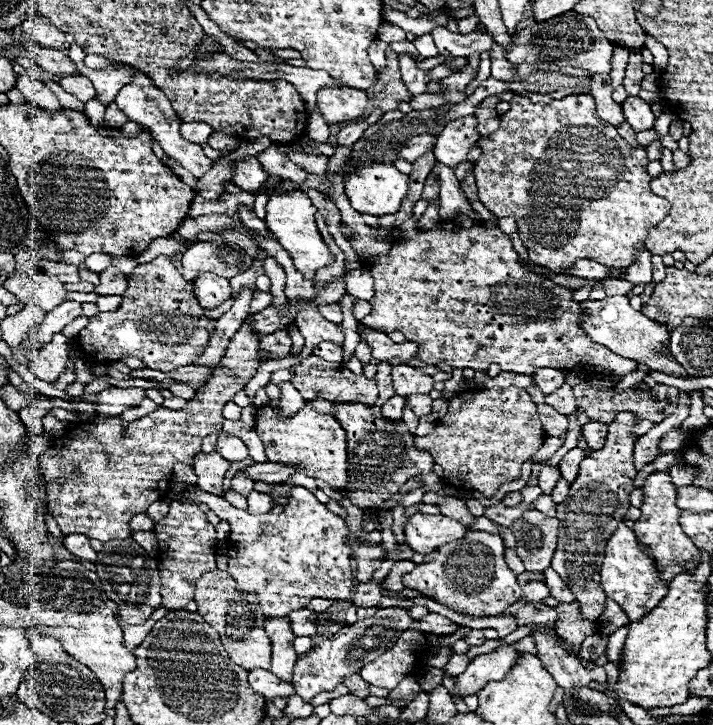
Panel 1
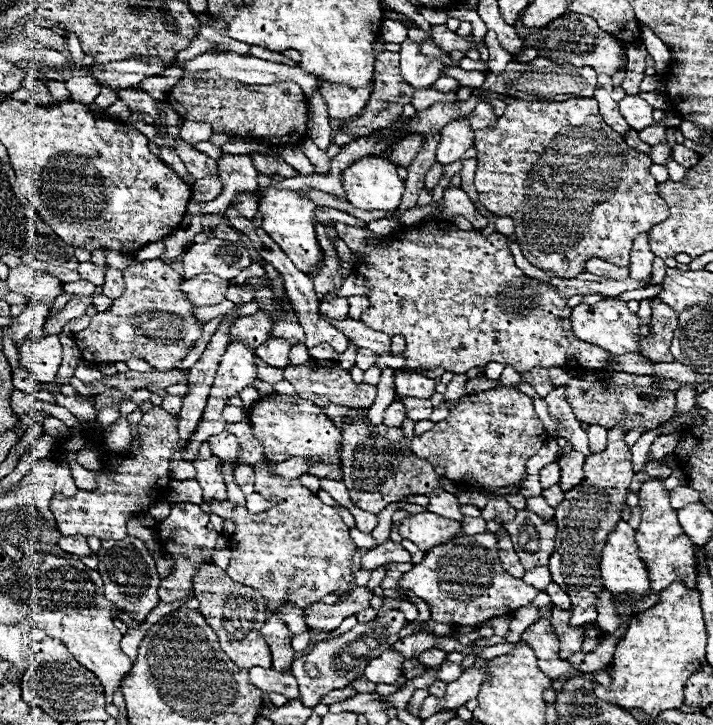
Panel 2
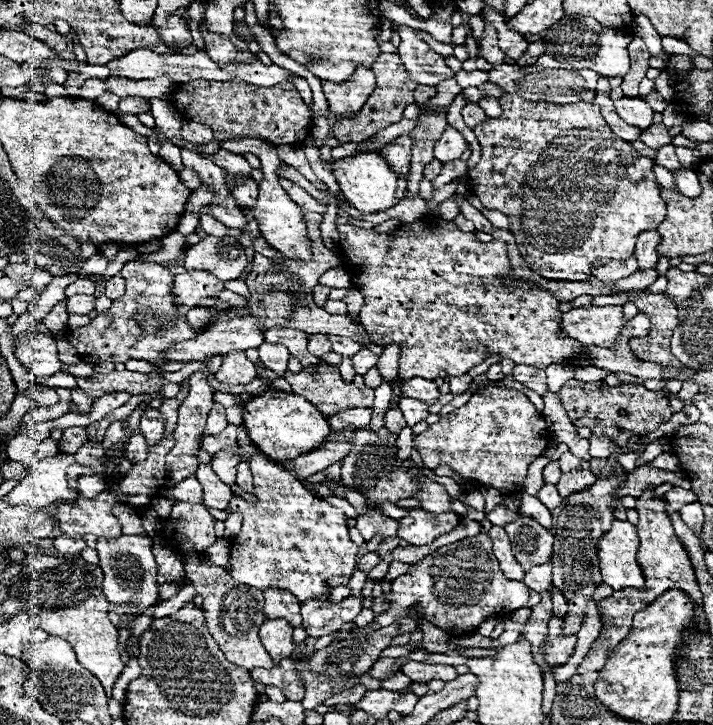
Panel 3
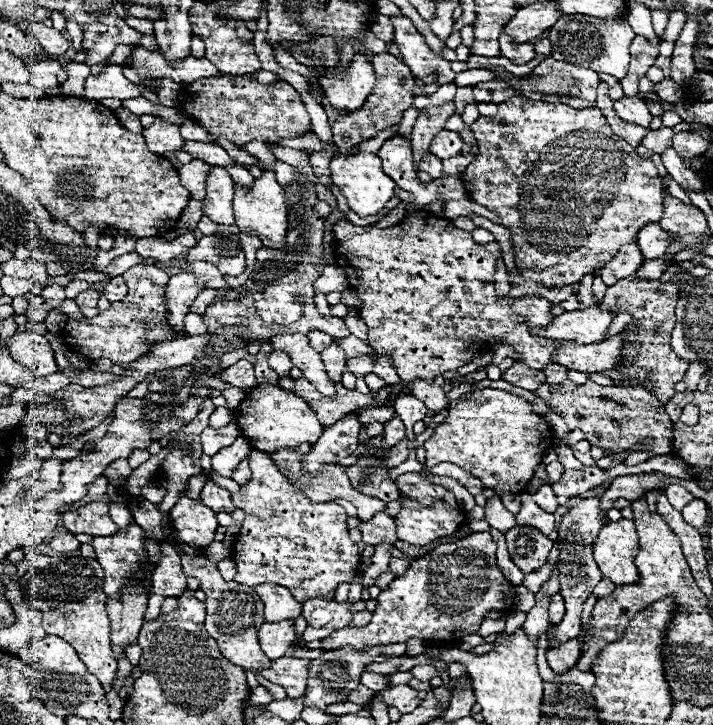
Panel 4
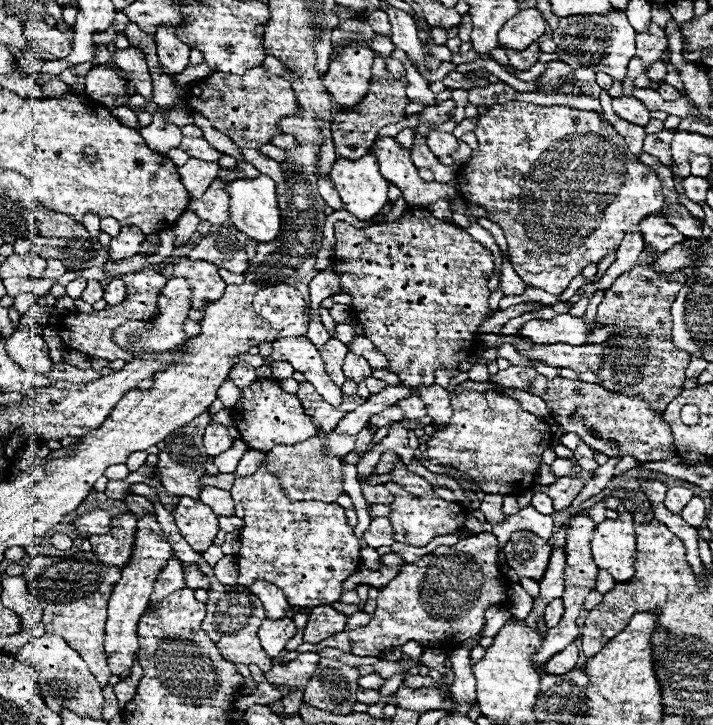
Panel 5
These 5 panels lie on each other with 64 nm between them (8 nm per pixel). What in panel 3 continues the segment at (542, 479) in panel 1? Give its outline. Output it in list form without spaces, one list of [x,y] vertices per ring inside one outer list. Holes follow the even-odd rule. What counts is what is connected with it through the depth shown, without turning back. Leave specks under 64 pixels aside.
[[[550,462],[546,468],[544,468],[544,482],[548,482],[548,484],[556,484],[558,480],[560,480],[560,466],[558,466],[558,462]]]

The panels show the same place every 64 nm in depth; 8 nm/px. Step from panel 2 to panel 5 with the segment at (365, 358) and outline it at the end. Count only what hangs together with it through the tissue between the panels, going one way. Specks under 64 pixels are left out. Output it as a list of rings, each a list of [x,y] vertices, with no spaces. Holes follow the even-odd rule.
[[[352,352],[346,354],[342,370],[344,370],[344,376],[356,384],[360,384],[372,376],[372,368],[368,366],[368,362],[364,358],[360,358],[358,354],[352,354]]]

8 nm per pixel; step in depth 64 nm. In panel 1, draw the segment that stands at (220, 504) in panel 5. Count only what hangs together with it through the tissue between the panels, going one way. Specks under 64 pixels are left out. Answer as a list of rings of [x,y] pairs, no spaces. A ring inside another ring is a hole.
[[[198,454],[194,458],[194,470],[198,476],[198,488],[216,496],[224,496],[224,474],[230,468],[230,462],[224,460],[220,454]]]

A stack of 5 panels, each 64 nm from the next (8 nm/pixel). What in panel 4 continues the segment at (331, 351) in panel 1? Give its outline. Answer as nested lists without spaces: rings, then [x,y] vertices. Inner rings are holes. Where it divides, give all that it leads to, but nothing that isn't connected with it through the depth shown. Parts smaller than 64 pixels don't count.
[[[312,330],[310,334],[308,334],[308,338],[310,338],[310,344],[312,344],[312,348],[316,350],[316,352],[322,352],[324,348],[328,348],[330,344],[332,344],[332,336],[330,334],[324,334],[324,332],[320,332],[320,330]]]

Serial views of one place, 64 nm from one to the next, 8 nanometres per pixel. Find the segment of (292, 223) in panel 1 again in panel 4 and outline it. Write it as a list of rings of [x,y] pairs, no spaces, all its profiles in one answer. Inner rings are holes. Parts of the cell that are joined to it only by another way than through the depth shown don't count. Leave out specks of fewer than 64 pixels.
[[[250,142],[246,146],[240,146],[241,150],[254,154],[256,158],[260,158],[260,162],[264,162],[266,166],[274,166],[276,164],[276,158],[274,154],[268,150],[268,144],[266,142]],[[264,170],[262,176],[256,178],[252,188],[248,188],[248,190],[242,186],[236,186],[232,206],[234,206],[236,226],[242,232],[258,236],[262,240],[262,244],[268,248],[282,248],[284,246],[284,238],[288,232],[288,214],[286,214],[282,186],[276,182],[272,170]]]

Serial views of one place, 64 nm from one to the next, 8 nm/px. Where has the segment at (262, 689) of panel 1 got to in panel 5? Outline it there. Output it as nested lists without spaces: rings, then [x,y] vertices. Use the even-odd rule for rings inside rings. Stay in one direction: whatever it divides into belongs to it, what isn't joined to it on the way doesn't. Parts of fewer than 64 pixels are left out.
[[[474,534],[454,546],[438,546],[418,562],[402,566],[400,574],[380,588],[378,608],[368,626],[334,634],[332,638],[316,644],[314,650],[298,654],[298,658],[290,664],[272,666],[272,670],[266,672],[266,680],[270,684],[284,684],[304,690],[308,678],[312,678],[312,670],[316,670],[316,664],[320,662],[318,652],[322,648],[338,648],[360,658],[378,658],[384,650],[400,648],[412,640],[422,648],[442,650],[442,646],[458,646],[460,642],[480,634],[486,608],[506,606],[508,580],[496,566],[496,552],[498,540],[494,534]]]

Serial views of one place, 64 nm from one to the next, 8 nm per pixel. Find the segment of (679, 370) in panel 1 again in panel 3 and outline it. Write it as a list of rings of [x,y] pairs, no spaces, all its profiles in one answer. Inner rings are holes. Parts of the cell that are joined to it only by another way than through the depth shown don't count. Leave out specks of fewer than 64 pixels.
[[[582,306],[562,314],[560,334],[580,344],[614,346],[624,324],[622,306]]]

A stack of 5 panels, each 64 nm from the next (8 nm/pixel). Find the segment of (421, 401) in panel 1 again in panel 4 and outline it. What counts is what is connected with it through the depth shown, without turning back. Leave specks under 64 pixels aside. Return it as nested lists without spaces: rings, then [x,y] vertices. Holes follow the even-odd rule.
[[[402,396],[402,398],[396,398],[396,402],[394,402],[394,410],[398,412],[400,420],[406,424],[406,436],[408,436],[410,450],[416,450],[414,434],[412,434],[412,426],[414,426],[414,422],[422,420],[422,418],[428,414],[428,408],[424,406],[424,402],[420,402],[420,400],[414,398],[414,396]]]

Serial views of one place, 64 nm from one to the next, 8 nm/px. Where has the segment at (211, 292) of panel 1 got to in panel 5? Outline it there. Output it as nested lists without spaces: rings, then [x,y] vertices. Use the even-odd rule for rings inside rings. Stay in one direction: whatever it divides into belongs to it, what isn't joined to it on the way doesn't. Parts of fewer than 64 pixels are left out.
[[[170,278],[168,284],[162,288],[160,298],[158,298],[158,314],[152,316],[144,326],[130,326],[130,322],[126,322],[124,326],[114,330],[114,342],[126,350],[132,352],[134,358],[140,358],[140,354],[160,354],[164,350],[174,350],[176,346],[180,346],[180,342],[186,340],[184,332],[182,332],[182,324],[186,320],[190,312],[190,288],[188,282],[184,278]]]

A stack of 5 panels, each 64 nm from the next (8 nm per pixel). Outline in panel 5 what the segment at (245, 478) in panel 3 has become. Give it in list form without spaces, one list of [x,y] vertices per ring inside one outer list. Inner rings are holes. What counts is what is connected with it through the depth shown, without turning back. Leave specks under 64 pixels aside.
[[[250,448],[250,450],[242,456],[242,460],[240,460],[240,464],[238,464],[238,468],[236,468],[236,476],[254,474],[264,460],[266,460],[266,454],[264,454],[262,450],[252,450],[252,448]]]

